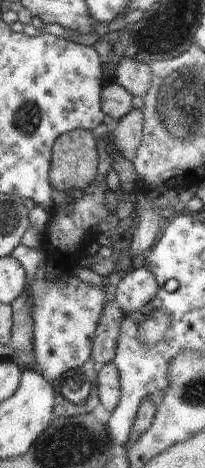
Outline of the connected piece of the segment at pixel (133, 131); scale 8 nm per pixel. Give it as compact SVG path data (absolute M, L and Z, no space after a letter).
M140 109L133 110L118 122L115 128L114 141L116 151L125 159L133 162L144 142L145 116Z

